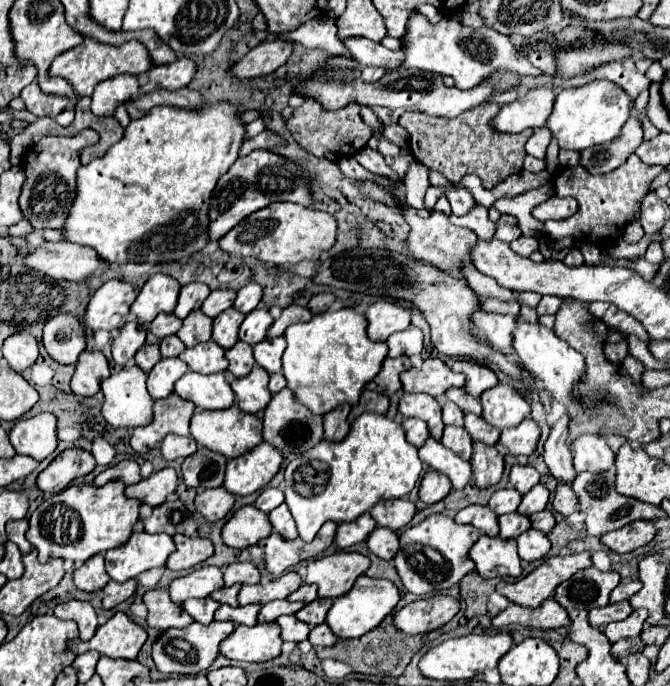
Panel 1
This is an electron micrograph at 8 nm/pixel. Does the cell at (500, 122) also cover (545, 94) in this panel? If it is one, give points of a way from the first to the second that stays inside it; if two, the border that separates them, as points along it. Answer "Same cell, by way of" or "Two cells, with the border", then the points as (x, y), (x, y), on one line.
Same cell, by way of (522, 113)

